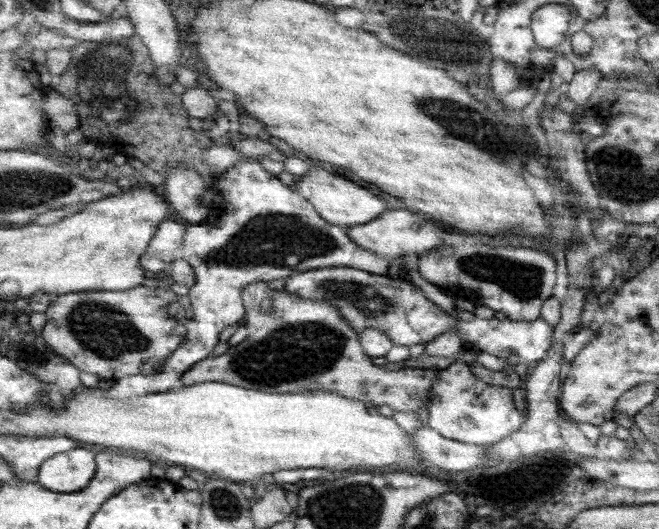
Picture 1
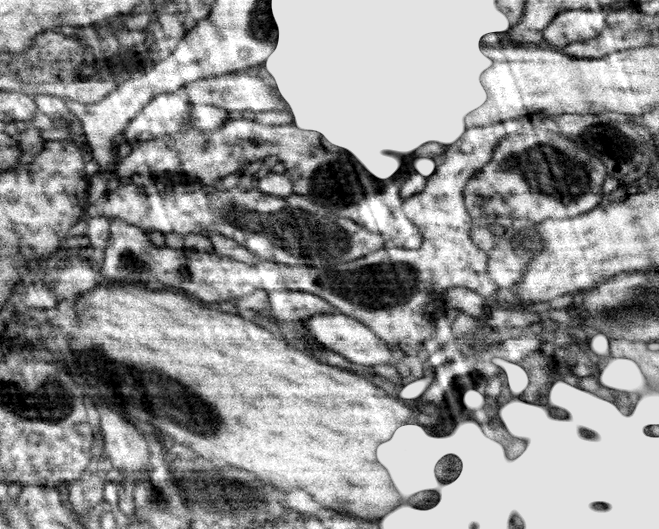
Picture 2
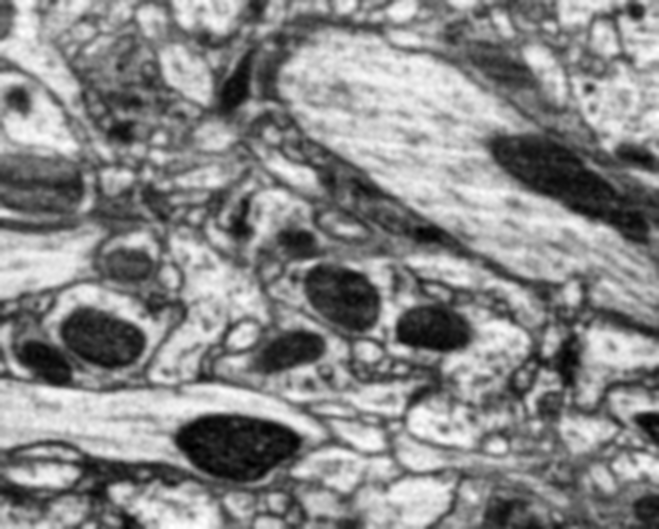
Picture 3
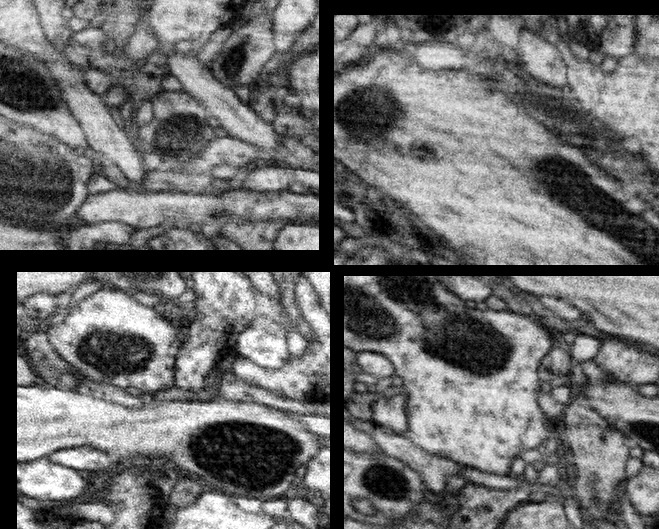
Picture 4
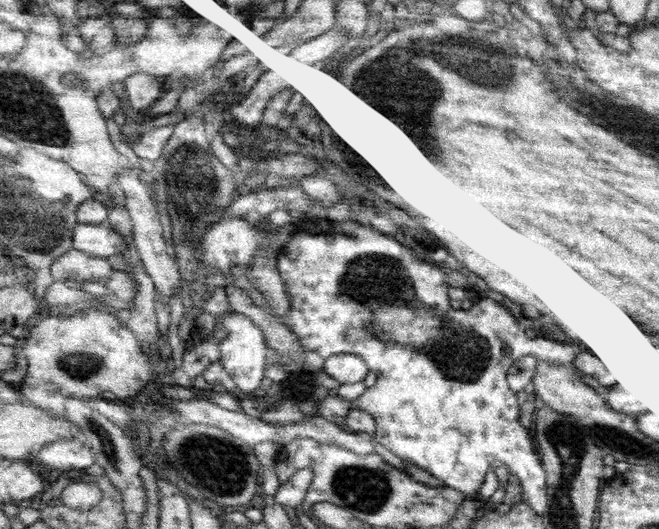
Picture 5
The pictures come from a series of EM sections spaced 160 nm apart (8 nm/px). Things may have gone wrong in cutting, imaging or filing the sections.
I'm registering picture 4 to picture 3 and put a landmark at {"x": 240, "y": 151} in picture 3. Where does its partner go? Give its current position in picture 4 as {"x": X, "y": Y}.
{"x": 229, "y": 136}

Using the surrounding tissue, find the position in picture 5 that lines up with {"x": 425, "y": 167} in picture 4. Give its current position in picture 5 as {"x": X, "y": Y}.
{"x": 436, "y": 136}

